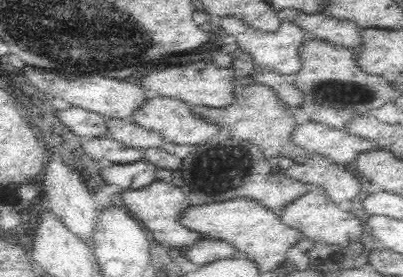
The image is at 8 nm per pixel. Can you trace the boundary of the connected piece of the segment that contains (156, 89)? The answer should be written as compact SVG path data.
M201 61L201 63L181 65L181 67L173 67L173 69L165 69L165 71L155 71L155 73L151 73L151 77L147 77L147 81L143 85L154 95L182 99L194 107L223 108L235 103L235 97L237 97L235 80L233 66L221 67L213 61L211 63Z

